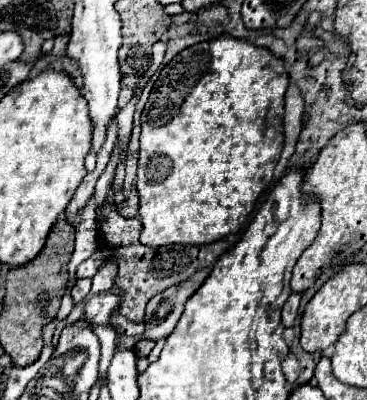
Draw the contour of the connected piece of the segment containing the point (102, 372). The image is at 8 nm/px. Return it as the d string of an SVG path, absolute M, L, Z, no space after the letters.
M91 324L92 330L98 336L101 343L101 358L100 358L100 368L98 368L98 380L102 380L106 376L106 370L110 365L110 360L112 360L115 343L116 343L116 332L109 326L96 326Z

